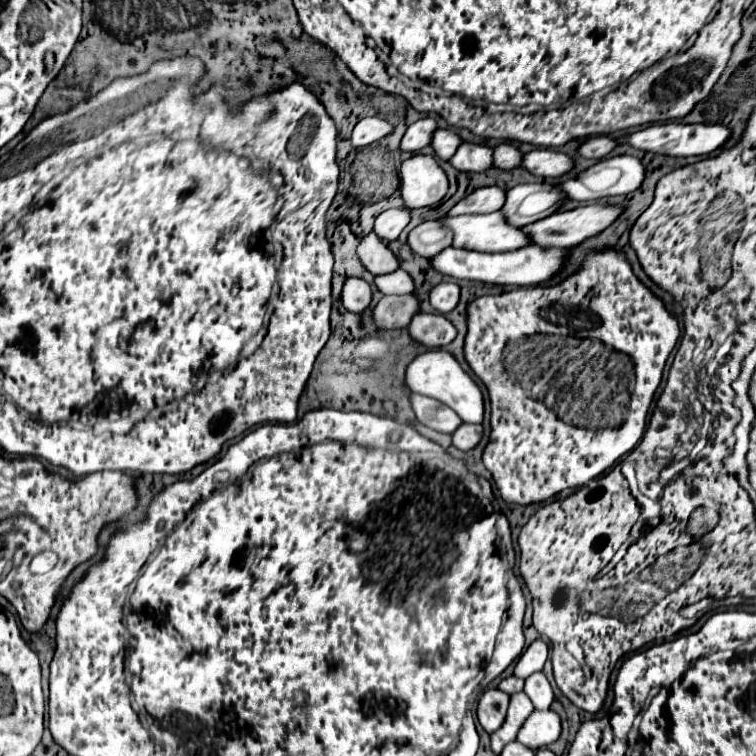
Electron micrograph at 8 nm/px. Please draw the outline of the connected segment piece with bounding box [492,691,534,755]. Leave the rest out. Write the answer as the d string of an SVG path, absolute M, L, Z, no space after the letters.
M522 691L522 693L514 693L510 697L510 707L508 707L508 715L506 715L506 721L504 725L492 733L492 751L498 755L506 743L514 741L522 723L530 717L530 713L534 711L534 705L532 701L528 699L528 695Z

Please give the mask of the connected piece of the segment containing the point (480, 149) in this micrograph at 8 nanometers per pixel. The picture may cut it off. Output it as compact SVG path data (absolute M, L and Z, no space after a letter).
M462 143L450 163L458 171L488 171L492 167L492 147Z

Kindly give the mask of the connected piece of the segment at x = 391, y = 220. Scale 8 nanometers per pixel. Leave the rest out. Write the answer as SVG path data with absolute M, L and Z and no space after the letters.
M388 209L376 217L374 233L384 241L396 241L404 227L410 223L410 209Z

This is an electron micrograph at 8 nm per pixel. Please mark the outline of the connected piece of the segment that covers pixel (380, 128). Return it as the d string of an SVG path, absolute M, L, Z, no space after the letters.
M366 117L354 127L350 141L354 147L366 147L366 145L372 145L372 143L376 143L392 133L394 133L394 125L388 123L386 119Z

